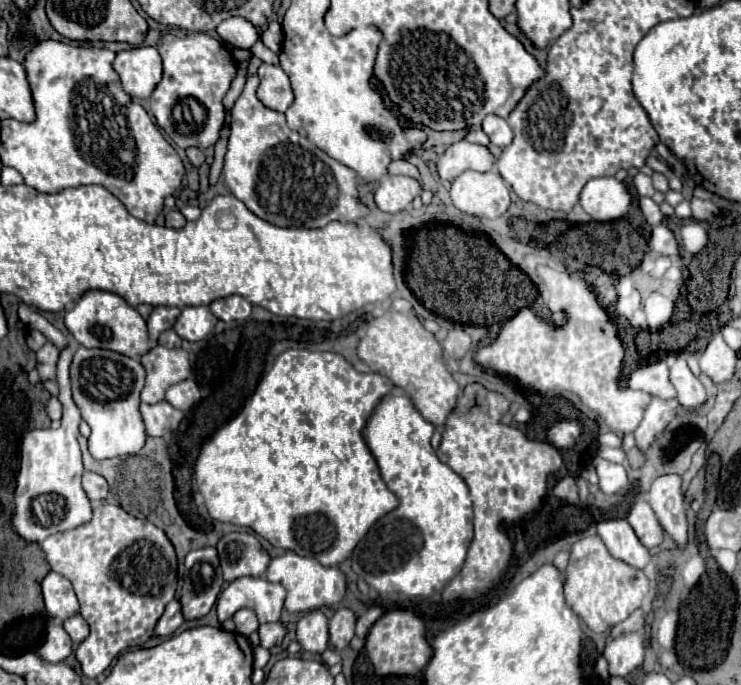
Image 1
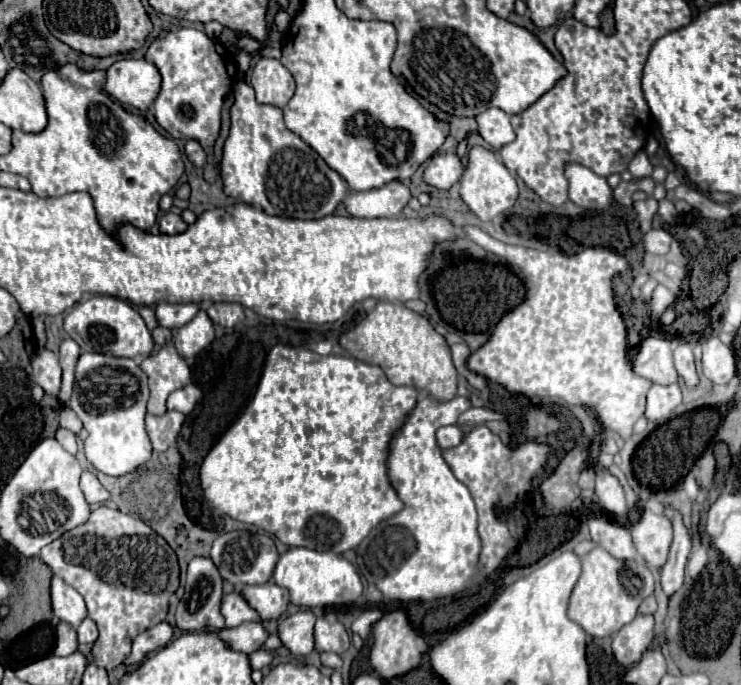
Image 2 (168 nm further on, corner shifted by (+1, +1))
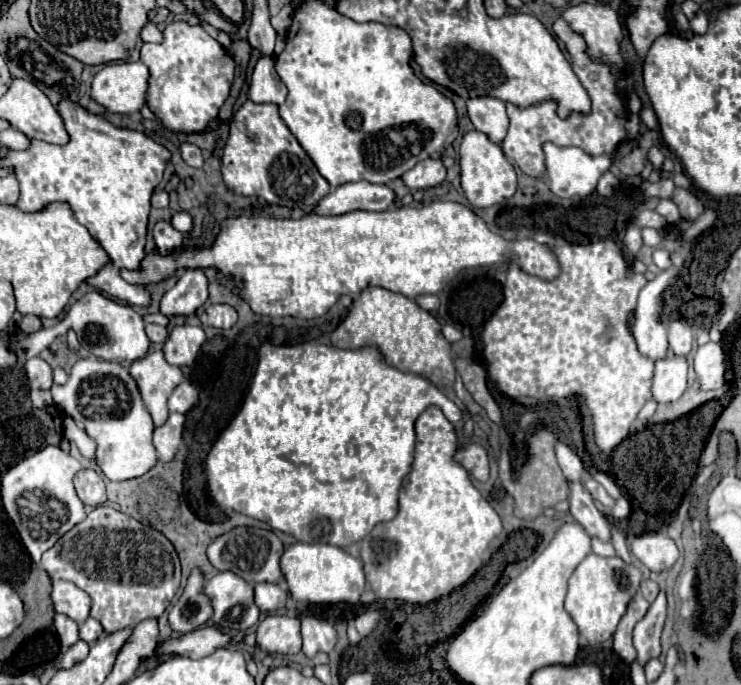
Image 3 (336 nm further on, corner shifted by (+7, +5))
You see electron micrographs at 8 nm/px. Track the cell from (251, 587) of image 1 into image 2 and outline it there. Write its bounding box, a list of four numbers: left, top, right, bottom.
[240,580,288,620]

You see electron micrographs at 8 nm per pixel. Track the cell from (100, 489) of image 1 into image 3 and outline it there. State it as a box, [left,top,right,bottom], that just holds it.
[74,470,106,508]

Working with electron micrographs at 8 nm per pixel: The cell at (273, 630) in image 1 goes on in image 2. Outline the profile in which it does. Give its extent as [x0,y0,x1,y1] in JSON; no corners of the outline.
[218,620,268,654]

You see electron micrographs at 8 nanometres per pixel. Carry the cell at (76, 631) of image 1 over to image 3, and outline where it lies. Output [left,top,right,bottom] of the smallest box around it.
[80,618,104,644]

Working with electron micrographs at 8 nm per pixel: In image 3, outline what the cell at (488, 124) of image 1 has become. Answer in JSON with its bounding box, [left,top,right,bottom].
[466,96,508,144]

